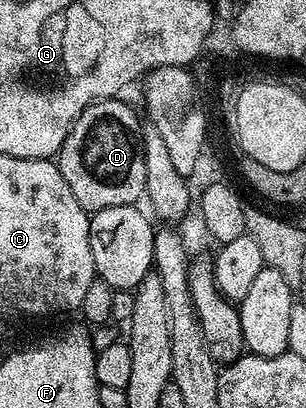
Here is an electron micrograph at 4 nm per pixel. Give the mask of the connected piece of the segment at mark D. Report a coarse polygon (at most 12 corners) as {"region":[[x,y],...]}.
{"region":[[99,99],[55,156],[92,213],[145,194],[143,123]]}

